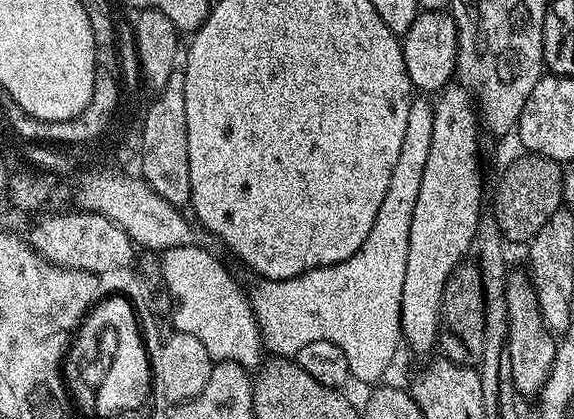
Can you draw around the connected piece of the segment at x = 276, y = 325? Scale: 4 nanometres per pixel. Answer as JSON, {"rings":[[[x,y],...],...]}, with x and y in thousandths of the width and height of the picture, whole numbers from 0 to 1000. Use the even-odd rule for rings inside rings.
{"rings":[[[721,239],[709,277],[709,315],[702,315],[702,353],[695,353],[695,382],[688,389],[688,411],[681,411],[681,439],[674,439],[674,468],[667,468],[653,535],[646,535],[646,554],[639,554],[639,573],[632,573],[618,611],[591,630],[531,644],[521,659],[500,668],[455,668],[441,695],[432,695],[434,728],[441,735],[441,757],[448,761],[448,785],[455,790],[463,838],[476,835],[469,840],[483,850],[514,850],[521,831],[533,821],[549,811],[577,811],[577,821],[591,821],[591,831],[598,831],[608,890],[617,905],[648,916],[669,905],[664,900],[676,888],[692,845],[692,823],[697,828],[702,816],[699,728],[702,656],[709,652],[709,582],[716,573],[716,516],[723,506],[723,477],[730,477],[730,439],[737,430],[753,286],[754,253]]]}

